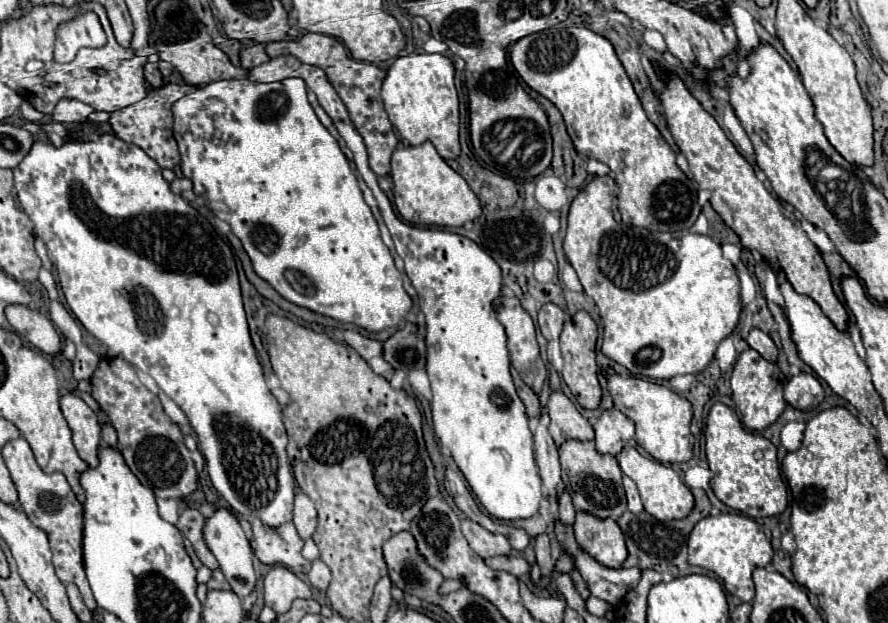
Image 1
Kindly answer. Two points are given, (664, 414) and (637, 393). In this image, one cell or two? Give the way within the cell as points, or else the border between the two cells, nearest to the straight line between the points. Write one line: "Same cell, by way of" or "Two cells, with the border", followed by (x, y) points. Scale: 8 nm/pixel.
Same cell, by way of (649, 394)

